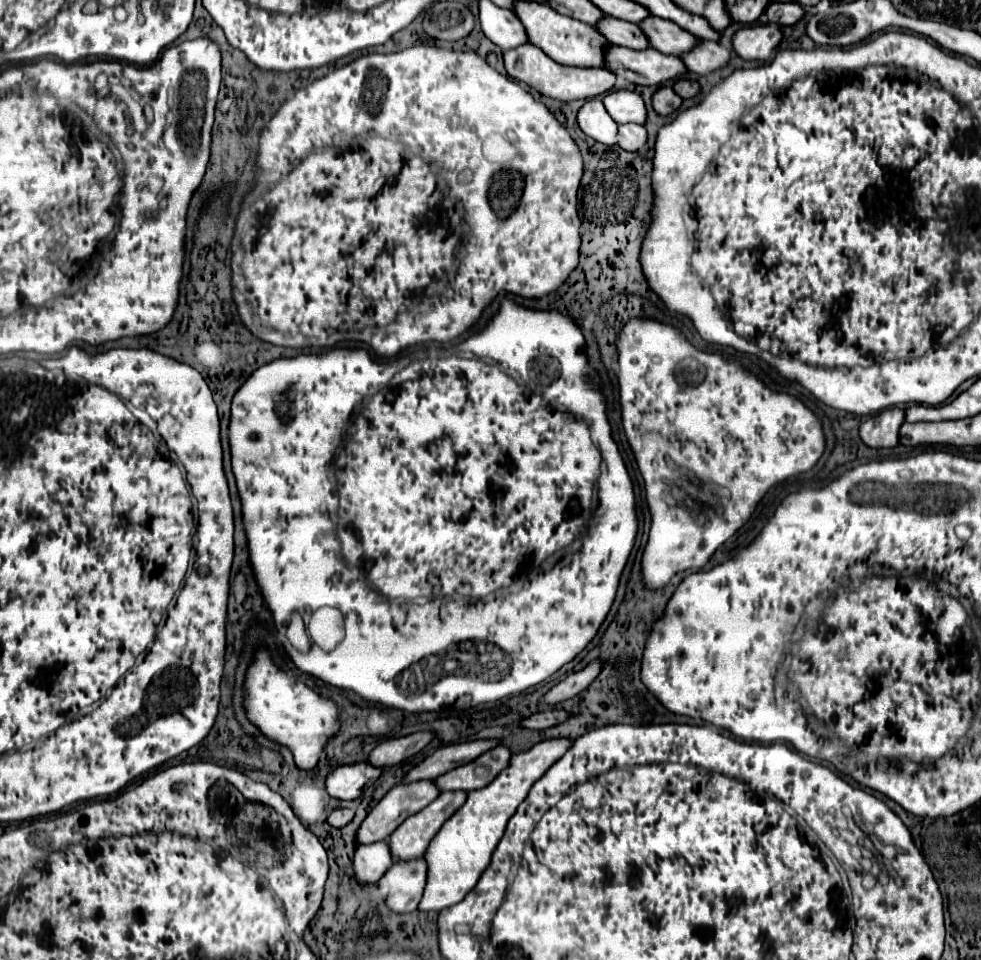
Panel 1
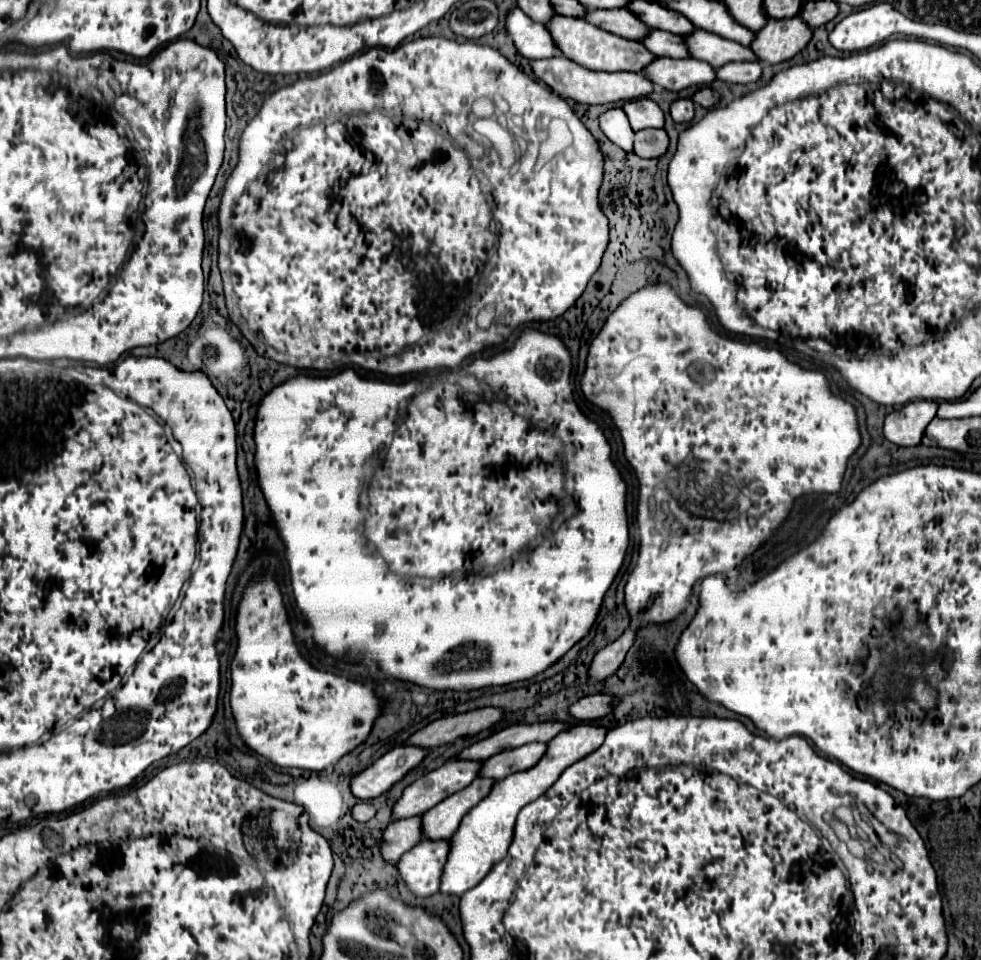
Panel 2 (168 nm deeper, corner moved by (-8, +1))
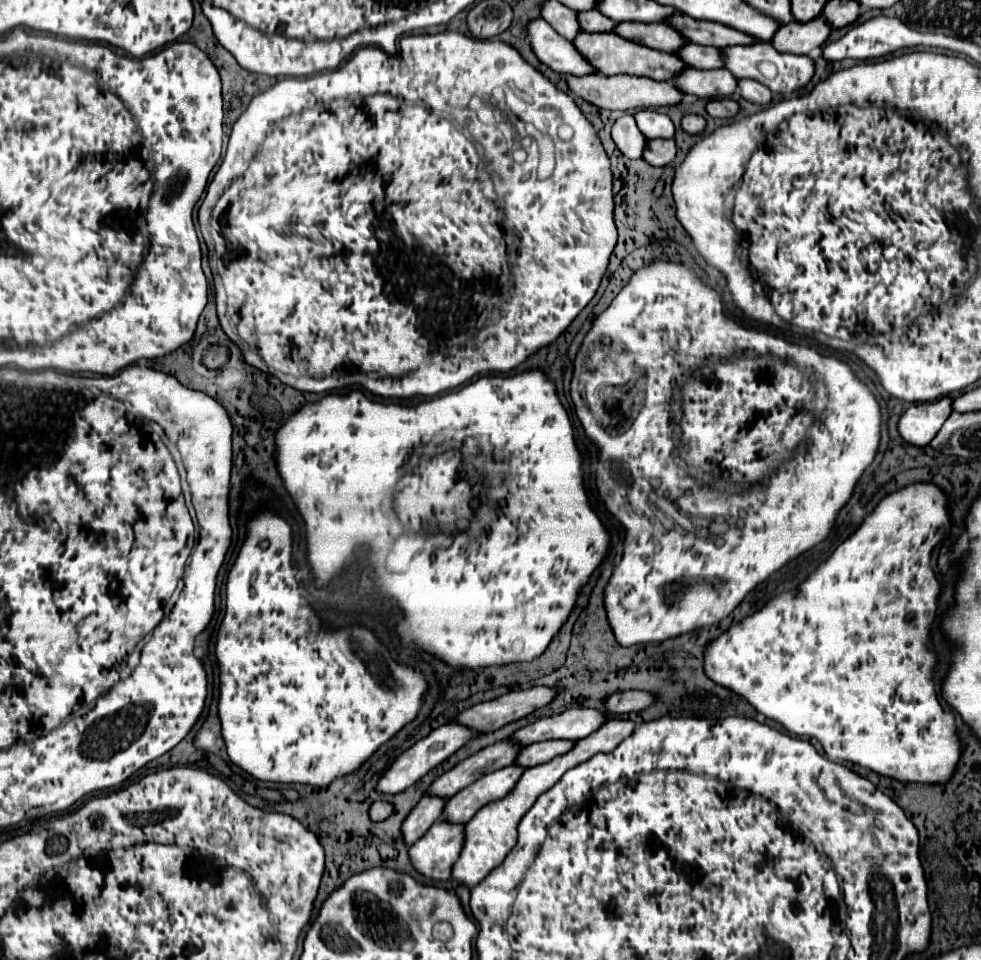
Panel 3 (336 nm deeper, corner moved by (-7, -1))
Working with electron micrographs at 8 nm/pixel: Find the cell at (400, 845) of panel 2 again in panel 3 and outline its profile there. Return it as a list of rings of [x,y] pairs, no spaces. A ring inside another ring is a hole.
[[[423,796],[415,810],[407,816],[407,822],[403,822],[403,836],[407,838],[407,846],[411,846],[415,840],[419,840],[435,820],[441,818],[445,810],[447,800],[441,796]]]

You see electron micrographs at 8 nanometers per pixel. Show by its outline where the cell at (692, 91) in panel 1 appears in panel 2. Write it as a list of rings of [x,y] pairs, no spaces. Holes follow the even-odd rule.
[[[704,86],[704,88],[700,88],[700,90],[692,96],[692,100],[694,100],[696,104],[700,104],[702,108],[710,108],[710,106],[714,106],[714,104],[718,102],[718,94],[716,94],[710,86]]]

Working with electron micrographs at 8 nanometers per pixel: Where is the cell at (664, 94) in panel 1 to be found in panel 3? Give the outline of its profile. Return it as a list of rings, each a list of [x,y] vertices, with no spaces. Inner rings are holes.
[[[683,116],[681,126],[683,126],[683,130],[689,132],[689,134],[701,134],[701,132],[705,130],[707,122],[705,122],[703,116]]]

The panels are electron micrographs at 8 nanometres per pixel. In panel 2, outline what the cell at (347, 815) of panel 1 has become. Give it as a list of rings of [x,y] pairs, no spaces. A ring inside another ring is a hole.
[[[358,802],[354,808],[352,808],[352,818],[358,820],[358,822],[368,822],[372,816],[374,816],[374,806],[368,804],[368,802]]]

